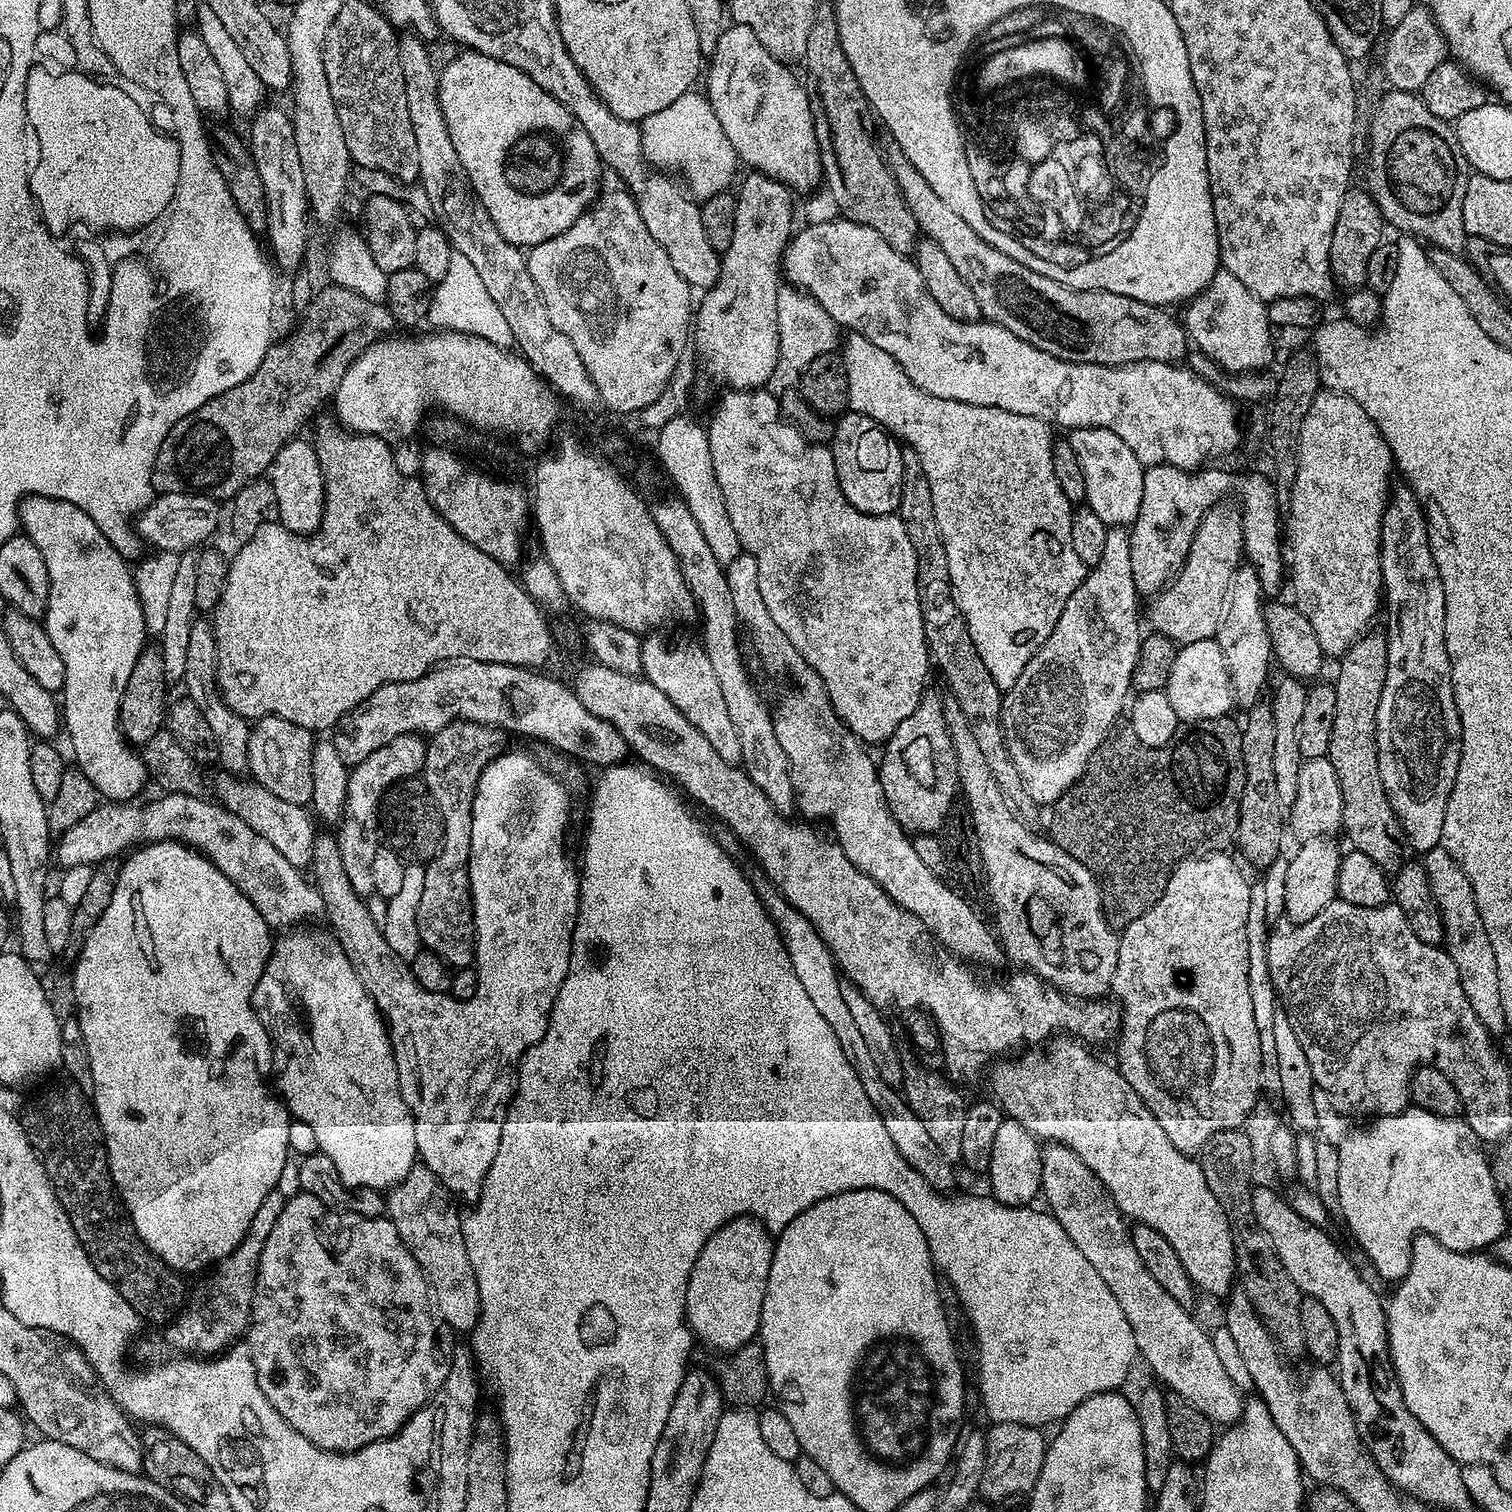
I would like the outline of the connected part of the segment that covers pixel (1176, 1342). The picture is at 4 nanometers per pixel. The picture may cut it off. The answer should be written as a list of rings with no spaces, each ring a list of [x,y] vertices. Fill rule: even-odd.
[[[1049,1143],[1041,1154],[1040,1191],[1052,1219],[1066,1230],[1070,1242],[1082,1250],[1082,1258],[1098,1270],[1098,1278],[1102,1278],[1102,1282],[1110,1286],[1110,1294],[1118,1298],[1118,1306],[1122,1306],[1122,1314],[1126,1314],[1126,1322],[1130,1322],[1130,1330],[1134,1330],[1139,1359],[1152,1367],[1153,1374],[1161,1380],[1159,1383],[1169,1393],[1190,1402],[1194,1410],[1202,1410],[1213,1425],[1235,1424],[1244,1413],[1246,1400],[1240,1397],[1219,1350],[1188,1313],[1189,1309],[1170,1298],[1170,1294],[1150,1278],[1150,1270],[1142,1266],[1142,1257],[1134,1250],[1126,1218],[1094,1170],[1066,1146]]]

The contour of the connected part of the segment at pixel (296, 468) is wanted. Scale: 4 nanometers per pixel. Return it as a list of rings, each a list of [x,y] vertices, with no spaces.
[[[293,438],[278,450],[272,459],[270,479],[278,498],[278,522],[299,536],[307,536],[320,529],[324,517],[324,470],[320,455],[311,443]]]

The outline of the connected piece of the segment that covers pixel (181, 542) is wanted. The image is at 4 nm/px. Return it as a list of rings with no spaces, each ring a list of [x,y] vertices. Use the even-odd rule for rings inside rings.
[[[161,492],[135,517],[134,528],[139,539],[153,544],[153,549],[183,554],[199,549],[204,544],[203,540],[208,540],[215,534],[216,527],[220,524],[220,508],[216,504],[219,503],[213,497],[199,492]]]

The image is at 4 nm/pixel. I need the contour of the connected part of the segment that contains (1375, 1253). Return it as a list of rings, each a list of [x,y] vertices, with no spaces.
[[[1409,1106],[1403,1112],[1393,1116],[1377,1116],[1371,1122],[1365,1124],[1368,1124],[1365,1128],[1353,1127],[1349,1131],[1348,1137],[1338,1146],[1337,1152],[1340,1153],[1336,1156],[1336,1200],[1340,1203],[1340,1212],[1344,1215],[1344,1220],[1348,1223],[1353,1238],[1360,1243],[1361,1250],[1368,1255],[1369,1262],[1376,1267],[1376,1272],[1382,1279],[1398,1282],[1407,1274],[1412,1261],[1412,1239],[1421,1234],[1433,1236],[1435,1240],[1442,1242],[1442,1246],[1446,1246],[1451,1252],[1488,1250],[1491,1249],[1493,1242],[1505,1236],[1507,1228],[1504,1227],[1507,1226],[1508,1220],[1504,1217],[1504,1204],[1500,1201],[1502,1193],[1496,1187],[1492,1177],[1492,1166],[1489,1157],[1486,1155],[1485,1145],[1478,1138],[1478,1134],[1474,1134],[1474,1130],[1469,1126],[1467,1120],[1430,1114],[1421,1108]]]

